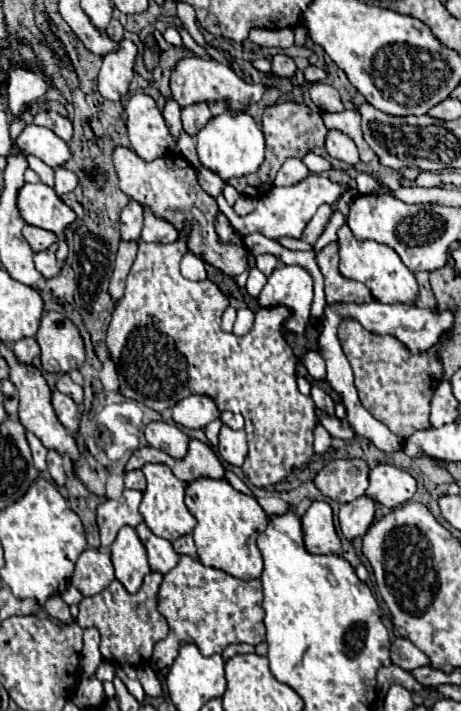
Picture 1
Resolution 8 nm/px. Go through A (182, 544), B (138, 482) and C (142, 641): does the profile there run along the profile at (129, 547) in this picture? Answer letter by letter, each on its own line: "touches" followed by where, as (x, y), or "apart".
A: apart
B: apart
C: touches (129, 591)

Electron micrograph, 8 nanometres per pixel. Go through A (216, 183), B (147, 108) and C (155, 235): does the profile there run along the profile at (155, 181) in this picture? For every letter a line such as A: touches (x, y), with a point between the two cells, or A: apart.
A: touches (201, 187)
B: touches (147, 159)
C: touches (162, 217)

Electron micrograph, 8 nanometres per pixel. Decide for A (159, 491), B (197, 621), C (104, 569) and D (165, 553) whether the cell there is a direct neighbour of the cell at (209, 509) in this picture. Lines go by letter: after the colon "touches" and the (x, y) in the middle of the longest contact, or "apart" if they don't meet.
A: touches (188, 508)
B: touches (225, 571)
C: apart
D: apart

